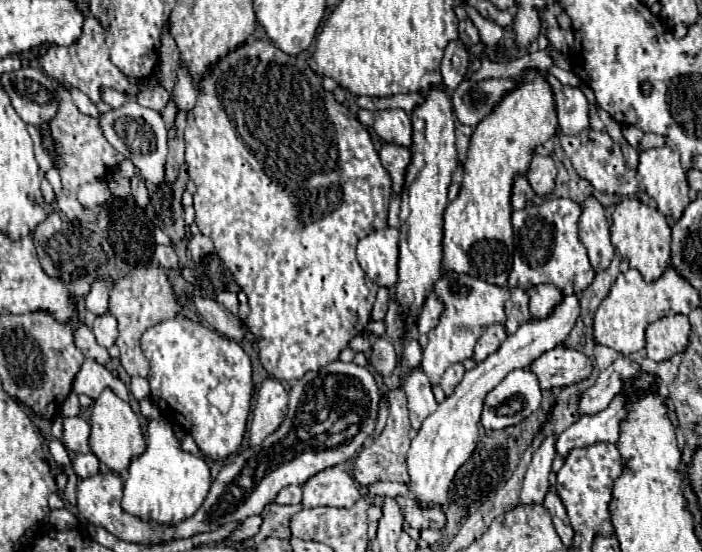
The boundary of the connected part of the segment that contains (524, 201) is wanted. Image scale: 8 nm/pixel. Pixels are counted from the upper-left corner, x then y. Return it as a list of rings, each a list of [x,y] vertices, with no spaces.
[[[517,176],[515,184],[513,184],[513,196],[511,196],[513,210],[521,210],[521,208],[525,208],[527,204],[531,204],[533,198],[535,198],[535,192],[531,190],[527,178],[525,178],[525,176]]]

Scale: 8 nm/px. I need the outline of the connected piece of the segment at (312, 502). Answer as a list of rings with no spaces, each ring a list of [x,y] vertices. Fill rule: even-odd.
[[[325,468],[317,472],[303,486],[303,508],[331,506],[331,508],[351,508],[361,498],[355,480],[341,468]]]

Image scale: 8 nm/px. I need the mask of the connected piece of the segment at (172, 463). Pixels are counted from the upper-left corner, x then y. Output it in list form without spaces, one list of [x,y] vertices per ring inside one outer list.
[[[165,418],[149,420],[147,448],[141,456],[131,460],[127,476],[129,478],[125,480],[123,510],[139,518],[159,520],[165,524],[181,522],[193,516],[211,486],[211,472],[205,458],[185,452]]]

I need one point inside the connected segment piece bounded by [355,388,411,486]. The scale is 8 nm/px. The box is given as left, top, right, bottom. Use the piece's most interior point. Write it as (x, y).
(383, 459)

